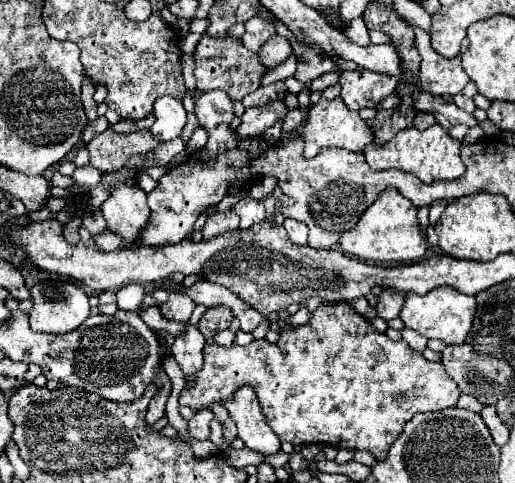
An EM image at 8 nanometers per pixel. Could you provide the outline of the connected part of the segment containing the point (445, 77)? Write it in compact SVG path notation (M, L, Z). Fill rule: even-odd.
M417 25L411 27L413 33L417 35L417 51L421 55L421 69L419 69L421 89L433 95L457 95L469 83L469 77L462 67L462 55L469 46L469 40L464 39L459 56L445 59L431 49L427 31L423 31Z

